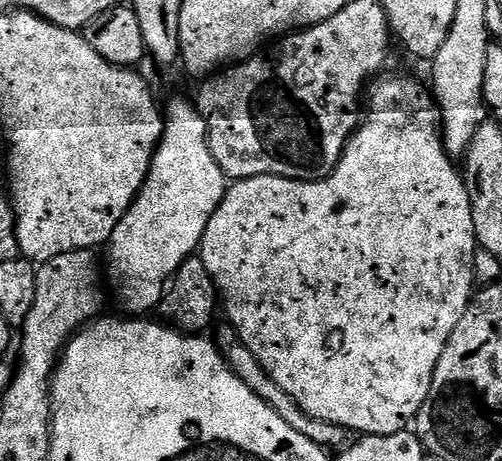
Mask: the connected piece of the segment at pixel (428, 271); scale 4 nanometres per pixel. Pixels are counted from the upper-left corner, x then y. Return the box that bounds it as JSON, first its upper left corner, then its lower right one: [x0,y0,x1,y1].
[199,75,479,436]

